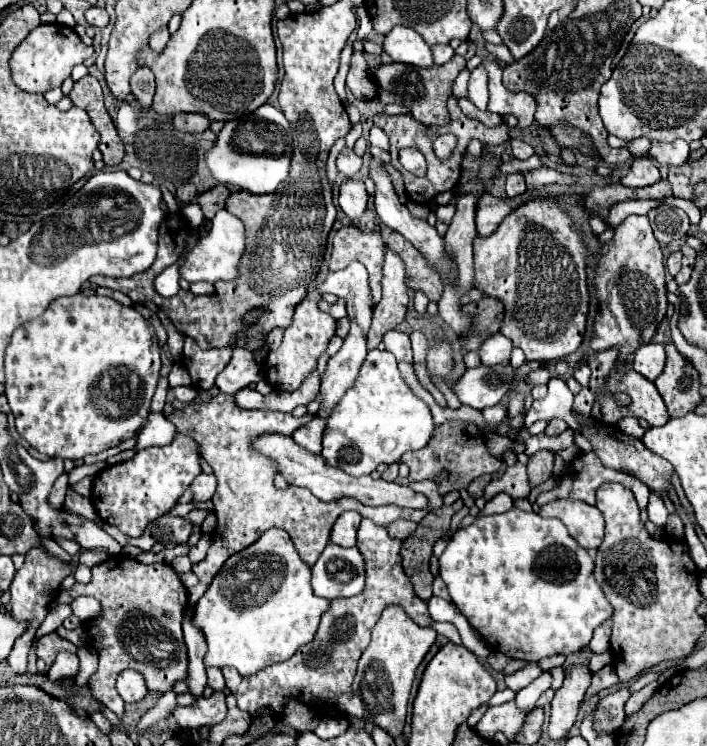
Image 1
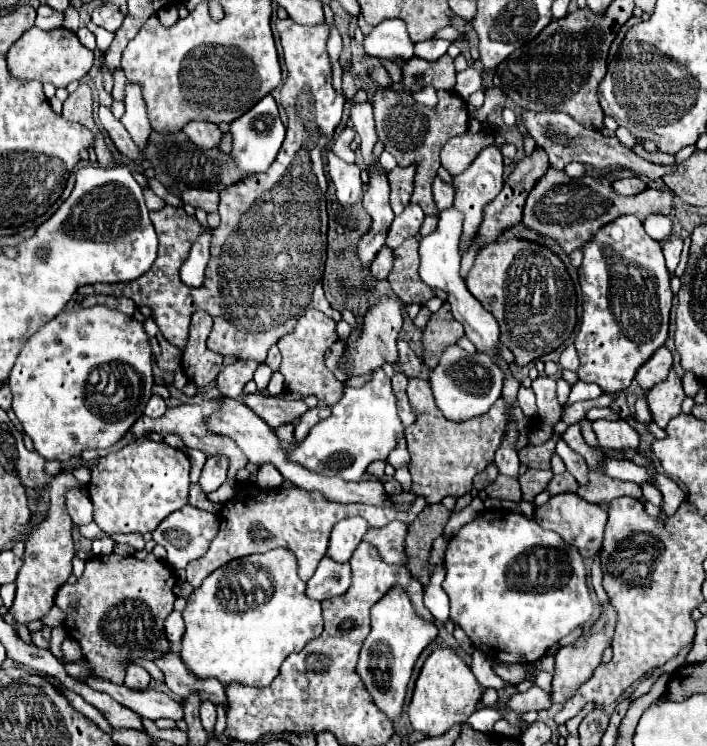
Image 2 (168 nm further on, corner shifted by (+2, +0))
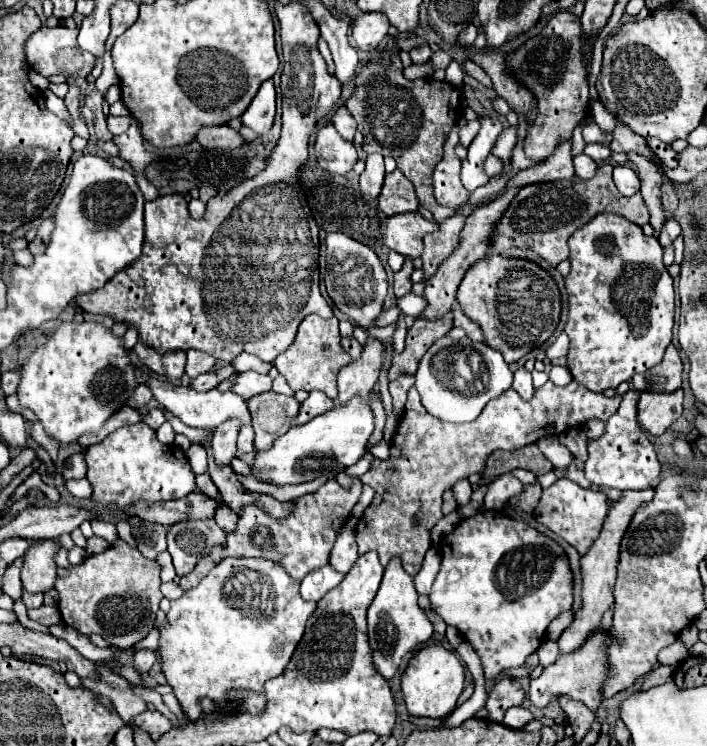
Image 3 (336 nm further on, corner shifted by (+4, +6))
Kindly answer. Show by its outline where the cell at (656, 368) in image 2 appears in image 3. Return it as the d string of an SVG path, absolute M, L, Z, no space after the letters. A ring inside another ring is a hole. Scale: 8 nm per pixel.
M671 344L665 352L661 364L649 368L643 376L633 376L633 388L637 392L675 392L681 388L683 362L679 358L679 350ZM657 378L657 380L653 380Z

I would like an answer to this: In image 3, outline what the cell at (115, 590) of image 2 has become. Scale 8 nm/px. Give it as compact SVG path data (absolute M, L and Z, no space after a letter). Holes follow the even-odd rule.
M117 538L117 542L111 548L107 548L101 554L95 554L91 558L85 558L83 564L71 566L67 576L57 578L57 582L55 582L55 588L59 592L57 606L59 606L59 612L63 616L63 622L67 626L73 626L75 630L79 630L85 636L99 634L105 640L119 640L119 644L113 644L117 648L127 650L127 648L135 646L153 628L155 612L159 610L159 602L163 600L163 594L159 590L159 586L161 586L159 572L161 572L159 562L151 562L151 560L143 558L139 550L131 548L125 540Z

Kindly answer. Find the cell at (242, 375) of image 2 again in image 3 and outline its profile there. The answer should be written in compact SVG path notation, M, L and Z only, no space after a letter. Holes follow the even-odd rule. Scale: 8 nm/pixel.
M239 354L233 362L235 372L247 372L247 370L255 370L259 374L269 374L269 370L273 368L273 364L263 362L261 358L253 356L253 354Z

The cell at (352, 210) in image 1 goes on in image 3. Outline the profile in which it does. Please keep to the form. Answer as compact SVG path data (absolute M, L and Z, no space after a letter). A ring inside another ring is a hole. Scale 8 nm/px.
M327 122L323 128L319 128L315 138L315 156L319 160L319 166L323 166L327 172L345 176L351 172L353 164L357 162L355 146L347 140L343 140L331 122Z

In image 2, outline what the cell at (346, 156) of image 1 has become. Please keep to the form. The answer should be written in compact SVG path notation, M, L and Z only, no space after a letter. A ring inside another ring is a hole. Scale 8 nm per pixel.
M345 128L345 130L341 130L341 134L337 136L337 140L333 142L333 152L335 152L335 156L343 158L345 162L355 162L355 152L349 148L353 136L355 136L355 132L353 132L351 128Z

